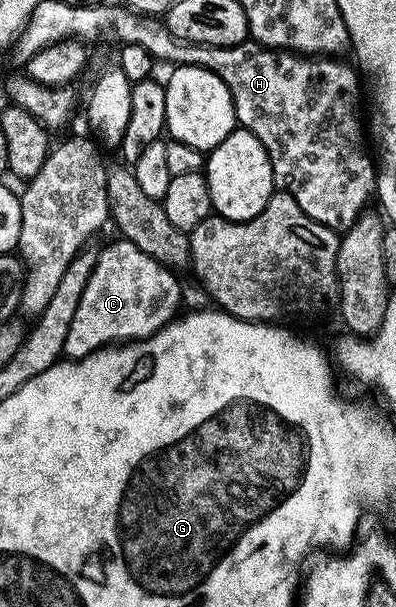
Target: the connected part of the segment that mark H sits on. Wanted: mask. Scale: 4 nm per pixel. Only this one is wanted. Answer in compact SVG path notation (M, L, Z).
M258 44L206 46L206 66L224 81L232 93L237 123L252 133L262 148L266 148L275 189L294 196L294 200L298 200L298 208L302 208L306 216L335 231L352 226L360 217L368 197L373 197L378 173L373 155L371 158L364 147L364 130L356 111L358 103L348 100L352 96L362 96L362 86L356 83L357 71L338 62L305 60L292 52L280 52L278 60L274 60L274 52L268 48L258 52Z

